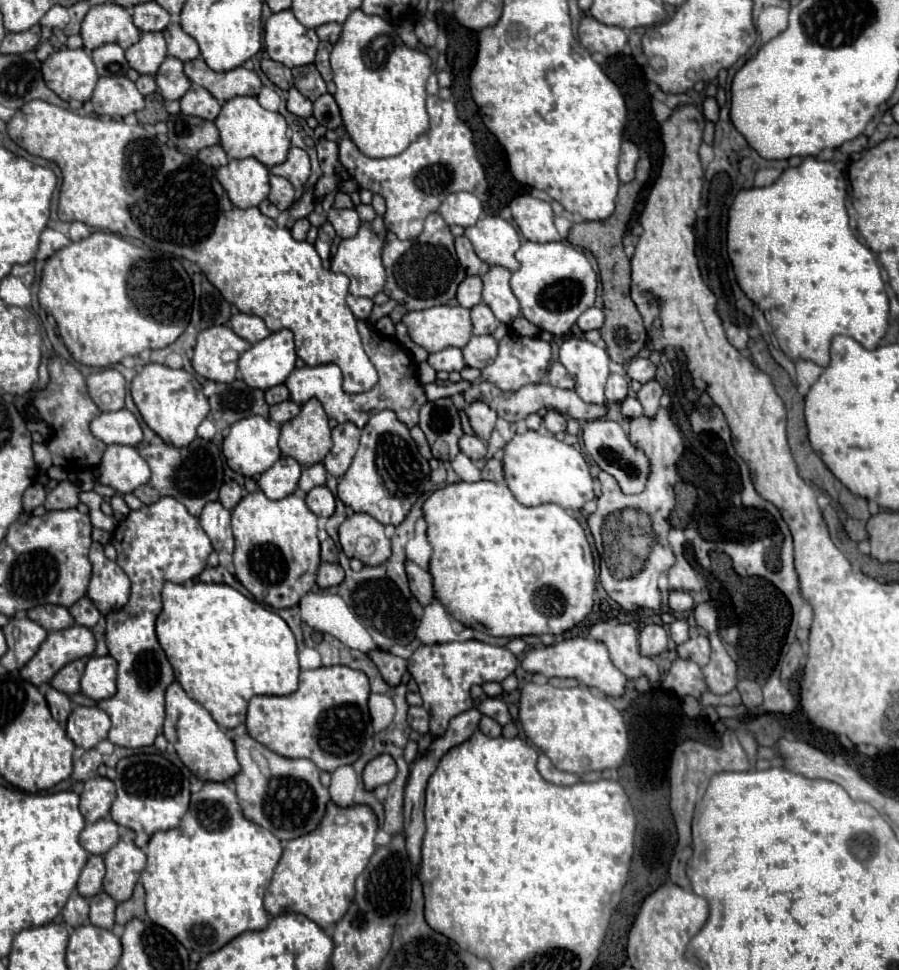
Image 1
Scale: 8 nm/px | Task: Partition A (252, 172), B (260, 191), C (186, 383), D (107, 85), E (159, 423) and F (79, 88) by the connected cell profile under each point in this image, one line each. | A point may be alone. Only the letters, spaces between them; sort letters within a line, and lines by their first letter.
A B
C E
D
F

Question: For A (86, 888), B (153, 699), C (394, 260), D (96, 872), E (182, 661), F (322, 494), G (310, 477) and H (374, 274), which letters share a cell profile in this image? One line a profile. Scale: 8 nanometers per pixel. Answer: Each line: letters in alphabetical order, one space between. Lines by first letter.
A D
B
C
E
F
G
H

